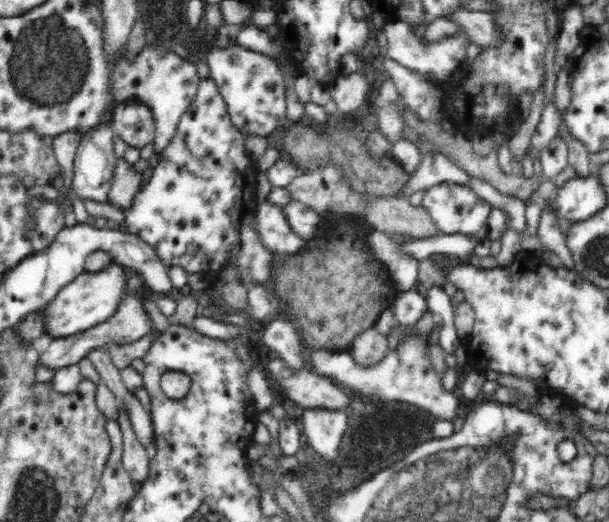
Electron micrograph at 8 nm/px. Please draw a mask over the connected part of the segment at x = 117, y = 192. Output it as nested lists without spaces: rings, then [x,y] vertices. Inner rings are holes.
[[[121,158],[115,167],[114,175],[111,177],[110,191],[107,192],[106,201],[110,205],[130,207],[134,194],[143,187],[142,182],[140,182],[141,176],[142,171],[135,169],[133,165]]]

